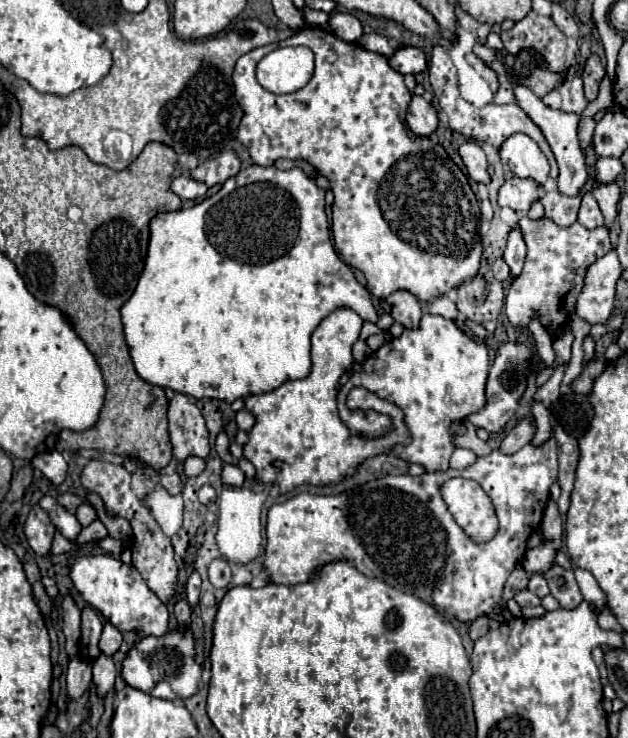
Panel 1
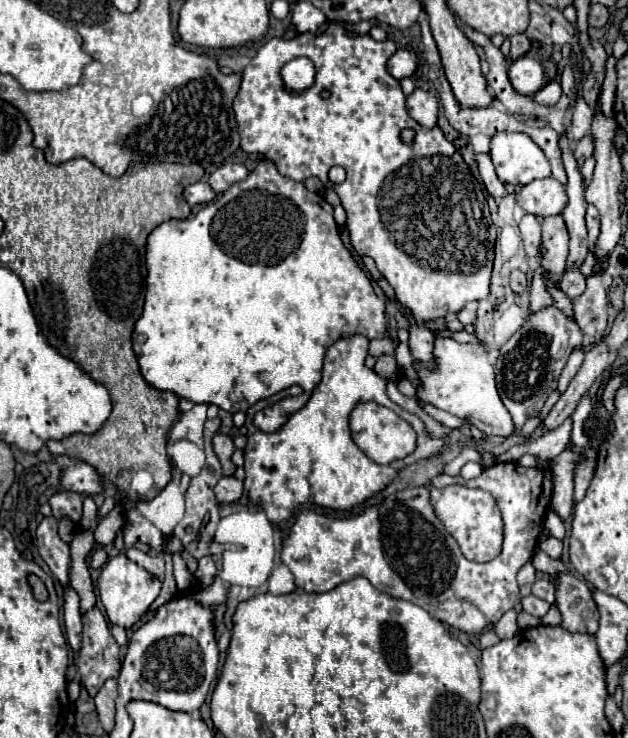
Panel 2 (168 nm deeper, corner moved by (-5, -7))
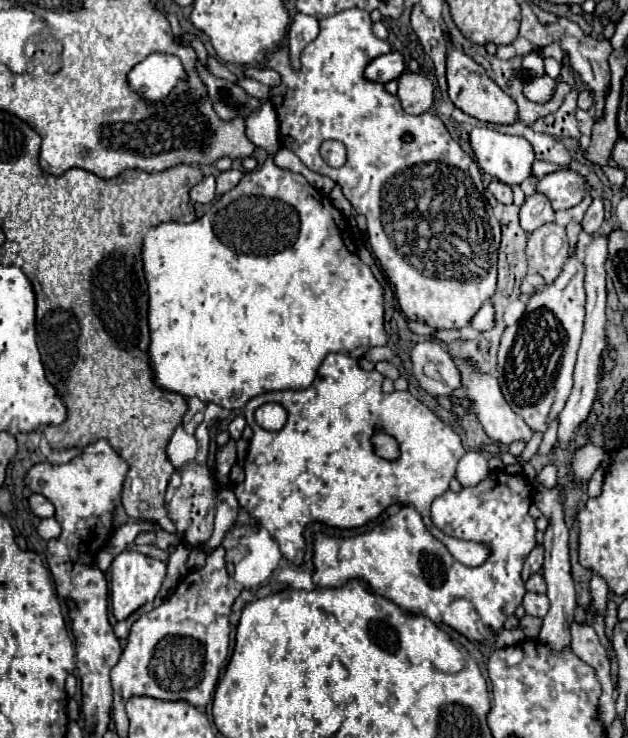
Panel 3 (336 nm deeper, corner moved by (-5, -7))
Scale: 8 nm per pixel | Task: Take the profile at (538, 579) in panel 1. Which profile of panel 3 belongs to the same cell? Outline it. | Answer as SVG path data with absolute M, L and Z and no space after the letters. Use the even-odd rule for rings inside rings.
M540 572L532 574L526 580L526 590L530 590L530 592L546 592L546 582L544 582L544 578L542 578Z

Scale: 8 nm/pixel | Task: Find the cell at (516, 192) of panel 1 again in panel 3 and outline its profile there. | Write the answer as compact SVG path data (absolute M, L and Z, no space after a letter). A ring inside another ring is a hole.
M562 168L540 178L538 192L550 198L554 210L568 210L582 202L582 198L590 192L590 184L578 172Z

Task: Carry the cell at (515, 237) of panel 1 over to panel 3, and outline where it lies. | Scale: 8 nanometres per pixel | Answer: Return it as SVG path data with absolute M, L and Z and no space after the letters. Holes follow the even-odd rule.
M536 192L520 208L520 226L526 232L534 232L546 222L554 222L554 210L550 206L550 200Z

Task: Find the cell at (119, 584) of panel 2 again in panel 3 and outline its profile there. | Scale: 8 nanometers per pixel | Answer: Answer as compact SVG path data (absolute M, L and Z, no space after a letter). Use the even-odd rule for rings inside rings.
M124 550L120 552L110 566L112 578L110 578L110 590L112 590L112 614L116 620L128 618L134 610L144 606L146 602L152 602L156 594L160 592L160 586L166 576L166 562L158 558L144 556L134 550Z

